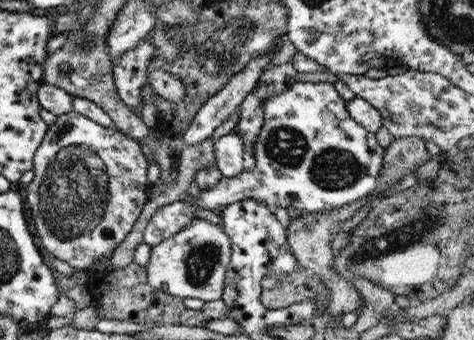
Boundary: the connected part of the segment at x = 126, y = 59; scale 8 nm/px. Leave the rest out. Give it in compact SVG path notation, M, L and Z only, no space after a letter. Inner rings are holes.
M149 34L141 39L135 49L125 53L119 63L114 65L113 75L115 86L127 106L143 106L141 90L148 83L147 67L155 56L157 46L149 41Z

